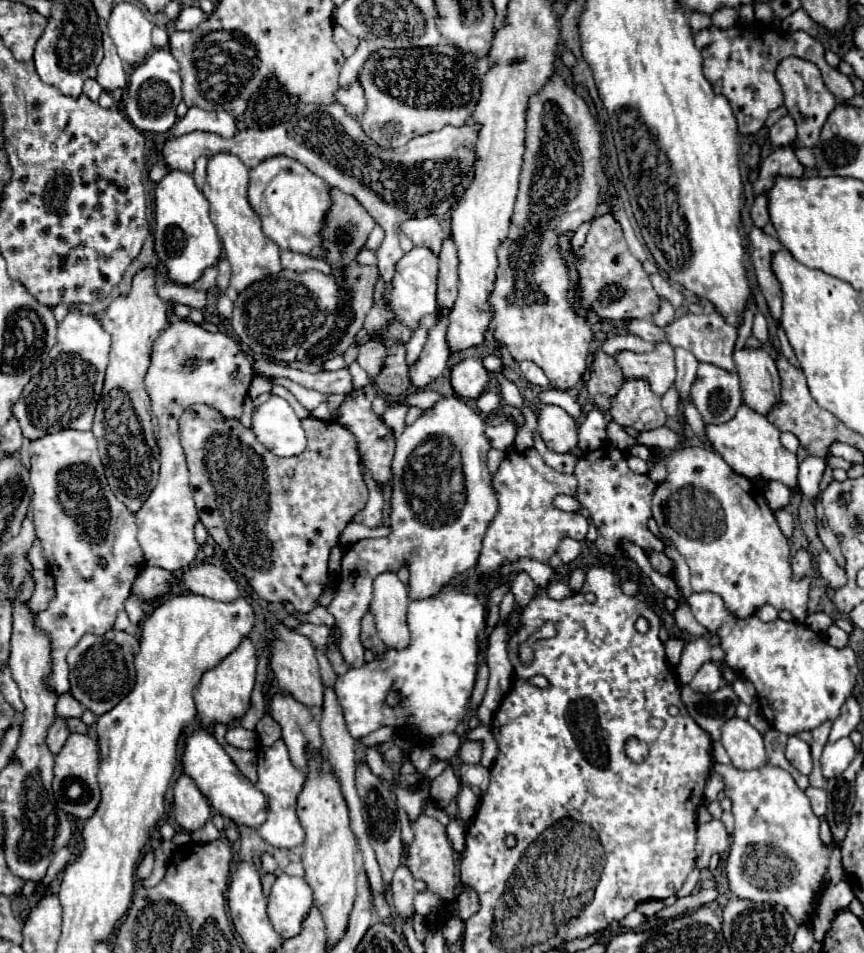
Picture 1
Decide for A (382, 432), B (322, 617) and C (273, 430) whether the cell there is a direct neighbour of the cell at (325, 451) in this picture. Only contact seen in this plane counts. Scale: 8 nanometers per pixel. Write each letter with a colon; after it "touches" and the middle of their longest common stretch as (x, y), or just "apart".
A: touches (351, 432)
B: touches (306, 613)
C: touches (281, 455)

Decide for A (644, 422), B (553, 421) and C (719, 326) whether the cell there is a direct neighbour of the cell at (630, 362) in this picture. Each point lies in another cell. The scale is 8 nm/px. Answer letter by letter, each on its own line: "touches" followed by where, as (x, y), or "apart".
A: touches (648, 385)
B: apart
C: touches (667, 342)

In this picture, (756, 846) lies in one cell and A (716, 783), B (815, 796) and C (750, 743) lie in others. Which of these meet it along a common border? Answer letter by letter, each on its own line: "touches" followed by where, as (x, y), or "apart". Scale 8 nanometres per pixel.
A: touches (720, 777)
B: touches (811, 805)
C: touches (747, 769)

